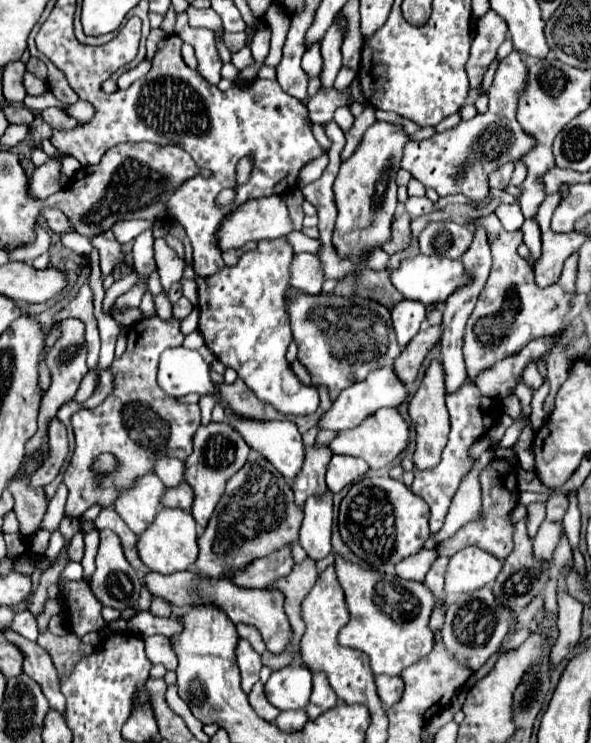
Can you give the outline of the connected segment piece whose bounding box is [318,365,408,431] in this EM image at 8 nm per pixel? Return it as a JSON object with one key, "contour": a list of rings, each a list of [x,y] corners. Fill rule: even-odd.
{"contour":[[[388,365],[388,367],[382,367],[382,369],[376,369],[372,371],[366,381],[360,381],[360,383],[354,383],[352,387],[344,389],[338,399],[332,403],[330,411],[320,419],[320,427],[322,429],[334,429],[334,431],[340,431],[340,429],[352,429],[352,427],[358,427],[366,417],[370,417],[372,413],[376,413],[378,409],[382,407],[398,407],[400,403],[404,403],[408,397],[408,389],[406,385],[398,379],[398,375],[394,373],[394,367]]]}

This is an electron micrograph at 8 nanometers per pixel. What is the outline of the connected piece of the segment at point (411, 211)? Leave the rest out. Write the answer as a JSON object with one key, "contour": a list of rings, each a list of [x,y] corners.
{"contour":[[[408,197],[406,203],[404,203],[404,209],[412,219],[416,219],[418,215],[430,213],[434,209],[434,203],[430,199],[426,199],[426,197]]]}

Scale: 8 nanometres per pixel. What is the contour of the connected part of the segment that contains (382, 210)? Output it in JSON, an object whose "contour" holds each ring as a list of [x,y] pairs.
{"contour":[[[376,121],[364,133],[356,153],[340,165],[340,173],[334,181],[334,201],[338,217],[332,243],[340,257],[348,257],[348,261],[354,261],[354,273],[348,275],[352,281],[358,279],[370,251],[390,241],[390,225],[398,203],[394,177],[400,169],[402,149],[406,143],[408,135],[400,127],[386,121]]]}

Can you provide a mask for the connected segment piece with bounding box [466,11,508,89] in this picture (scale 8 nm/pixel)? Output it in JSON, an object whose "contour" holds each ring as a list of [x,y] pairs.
{"contour":[[[488,11],[484,17],[478,19],[478,23],[476,23],[476,37],[472,41],[470,59],[466,63],[470,89],[480,87],[482,77],[484,77],[488,65],[492,63],[492,59],[496,57],[498,47],[506,39],[506,33],[508,33],[506,23],[494,11]]]}

